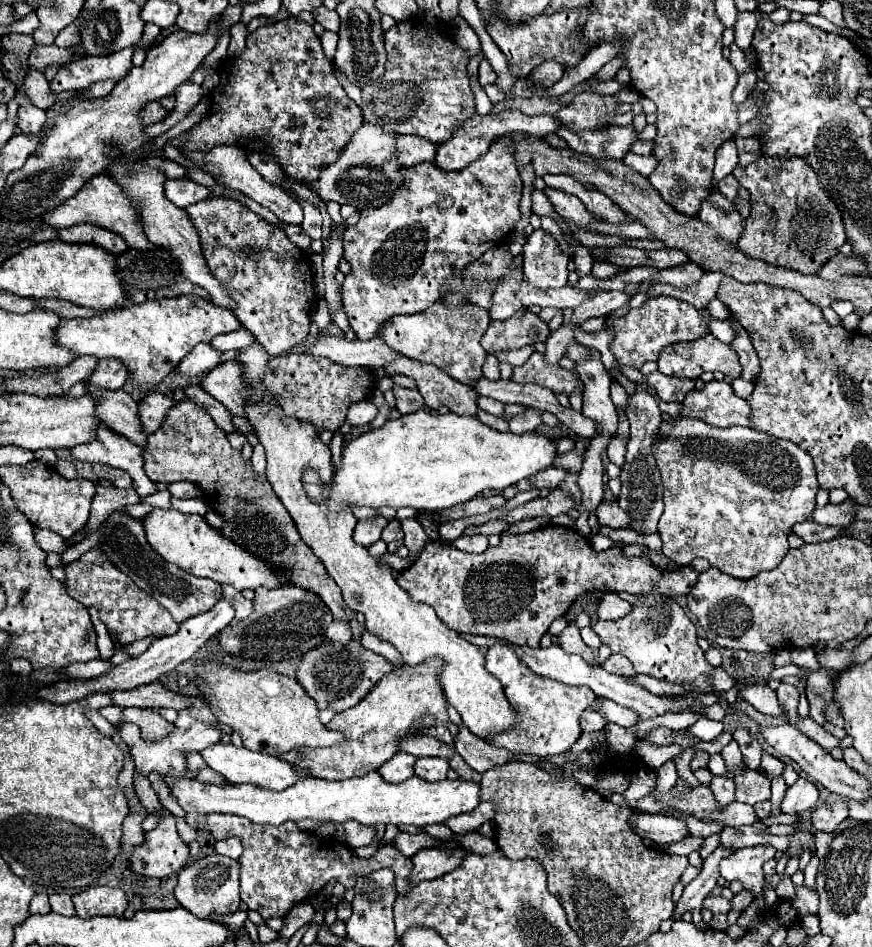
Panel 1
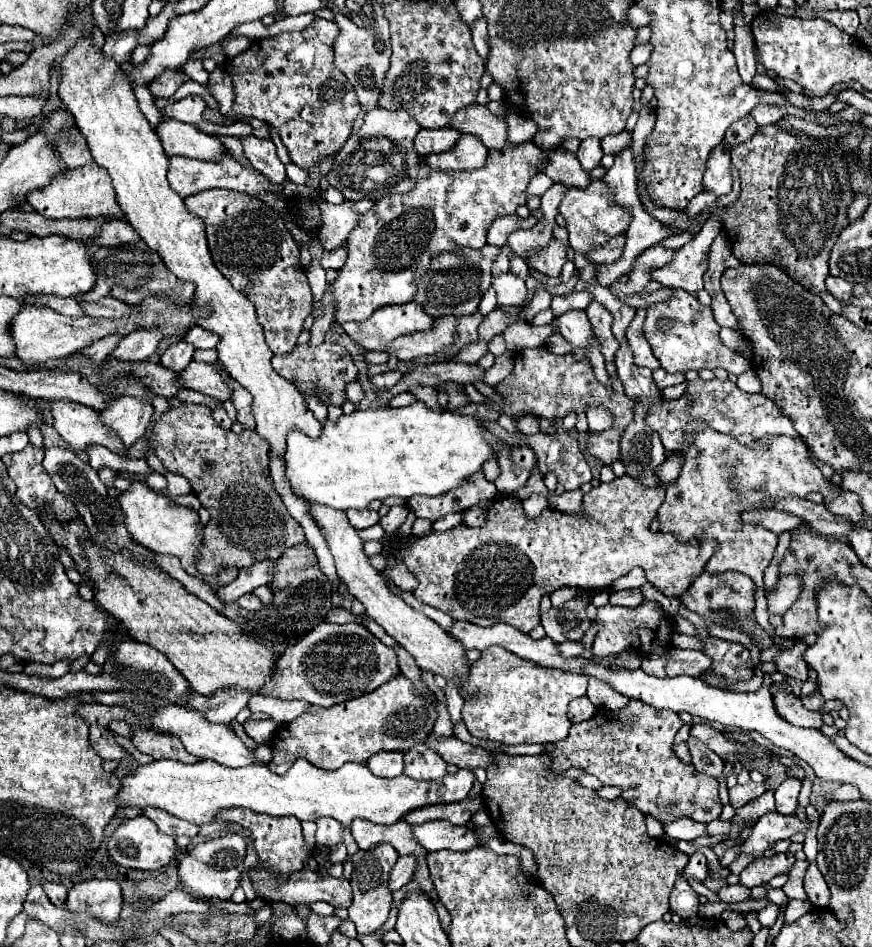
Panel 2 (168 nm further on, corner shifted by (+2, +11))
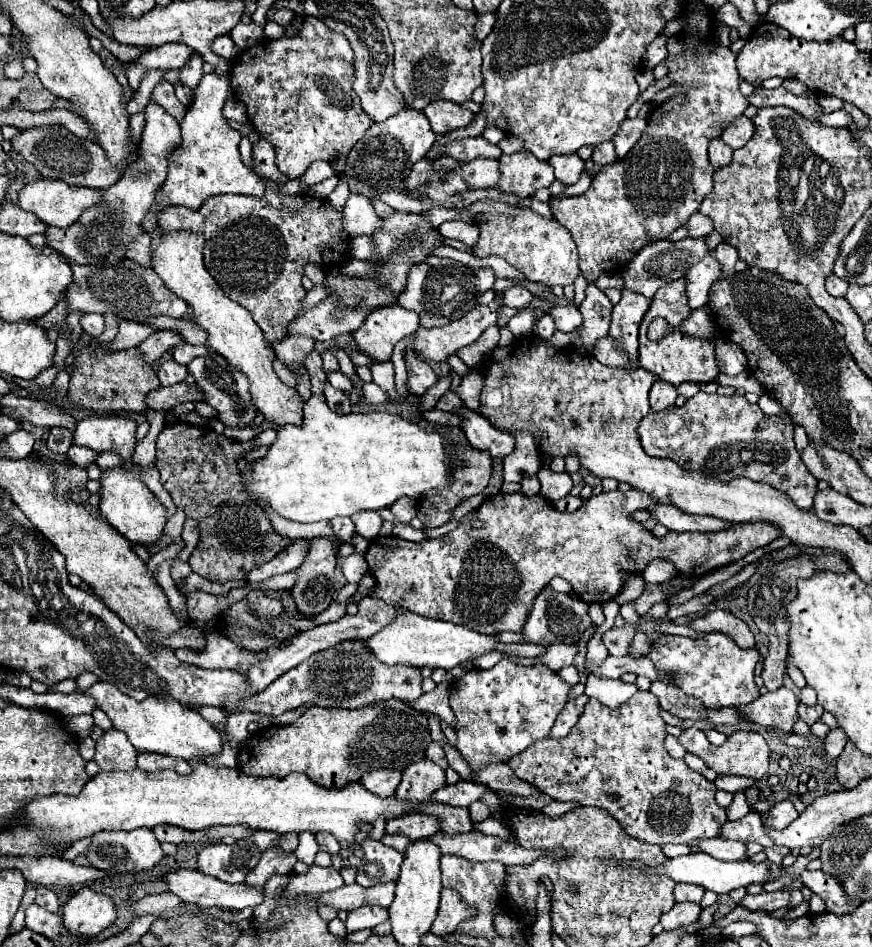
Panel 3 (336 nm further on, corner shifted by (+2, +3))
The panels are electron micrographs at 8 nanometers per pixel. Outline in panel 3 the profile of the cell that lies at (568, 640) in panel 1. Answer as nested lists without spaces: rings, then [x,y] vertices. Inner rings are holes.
[[[547,586],[533,604],[533,610],[529,614],[529,620],[523,628],[523,636],[525,642],[531,644],[541,644],[541,646],[551,646],[555,642],[563,642],[563,644],[577,644],[583,636],[583,632],[591,626],[591,618],[589,618],[589,604],[583,604],[577,598],[571,598],[569,594],[557,594],[551,592],[551,588]]]

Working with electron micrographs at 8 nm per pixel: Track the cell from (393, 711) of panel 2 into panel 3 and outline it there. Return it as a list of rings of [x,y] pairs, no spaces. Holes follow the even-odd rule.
[[[393,698],[357,710],[309,706],[289,726],[269,726],[253,732],[247,744],[241,746],[239,770],[249,776],[275,778],[303,772],[319,786],[343,788],[371,768],[405,770],[409,764],[425,758],[429,742],[427,716],[401,700]]]

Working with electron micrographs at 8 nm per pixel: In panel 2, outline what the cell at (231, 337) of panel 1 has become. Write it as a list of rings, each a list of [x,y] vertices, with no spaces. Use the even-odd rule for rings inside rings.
[[[193,326],[191,330],[187,330],[187,334],[183,336],[183,340],[189,342],[189,344],[193,344],[199,350],[207,350],[207,348],[213,348],[219,342],[219,336],[211,334],[209,330],[203,330],[201,326]]]

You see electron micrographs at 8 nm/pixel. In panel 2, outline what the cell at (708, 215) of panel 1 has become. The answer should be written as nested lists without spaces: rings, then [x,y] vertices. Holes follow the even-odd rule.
[[[727,142],[717,144],[707,160],[707,170],[703,178],[705,190],[715,192],[717,196],[725,196],[731,192],[731,146]]]

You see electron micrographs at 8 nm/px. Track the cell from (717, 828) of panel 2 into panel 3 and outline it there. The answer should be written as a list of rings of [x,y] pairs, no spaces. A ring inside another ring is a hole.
[[[749,812],[745,818],[737,822],[727,822],[721,834],[729,840],[739,840],[745,844],[757,842],[761,846],[773,846],[773,842],[767,838],[767,834],[761,828],[761,816],[757,812]]]

